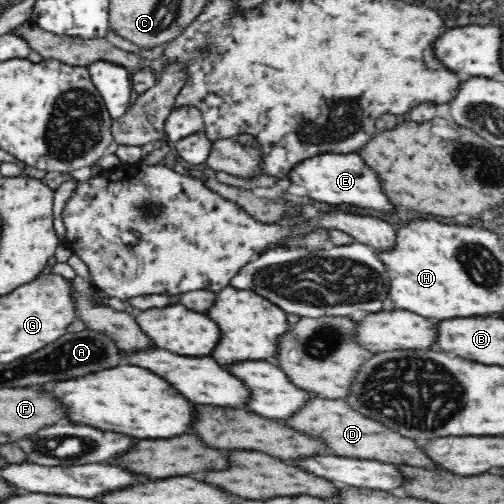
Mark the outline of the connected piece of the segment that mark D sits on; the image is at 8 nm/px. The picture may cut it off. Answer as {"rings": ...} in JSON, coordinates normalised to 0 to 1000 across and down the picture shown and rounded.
{"rings":[[[635,786],[617,788],[619,802],[595,817],[595,825],[579,829],[587,849],[611,849],[611,857],[643,857],[651,865],[651,881],[659,893],[679,905],[706,905],[718,913],[762,913],[766,921],[813,921],[813,925],[869,925],[845,893],[817,869],[790,861],[786,853],[770,849],[754,833],[722,825],[718,817],[702,813],[683,792],[643,792]]]}

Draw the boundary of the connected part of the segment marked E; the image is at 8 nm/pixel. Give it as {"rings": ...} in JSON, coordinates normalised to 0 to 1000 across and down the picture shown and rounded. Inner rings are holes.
{"rings":[[[651,304],[627,310],[627,317],[603,317],[571,345],[577,365],[601,371],[611,389],[627,399],[647,405],[690,405],[706,413],[730,413],[754,425],[782,429],[786,405],[778,405],[774,389],[766,385],[766,373],[758,369],[758,357],[750,353],[750,341],[734,329],[726,329],[714,304],[690,306]]]}

